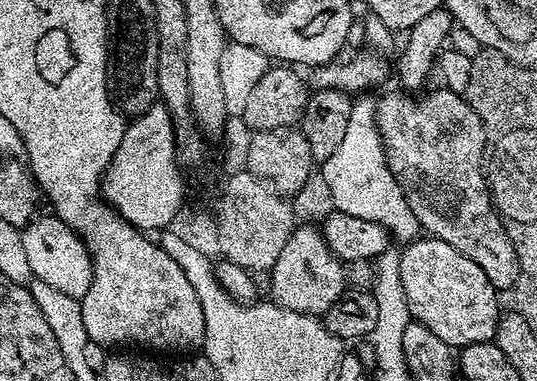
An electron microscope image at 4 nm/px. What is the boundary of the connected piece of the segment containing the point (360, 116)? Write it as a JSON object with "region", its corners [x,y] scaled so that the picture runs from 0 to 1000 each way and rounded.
{"region":[[[670,249],[657,262],[644,357],[629,373],[622,407],[600,425],[600,451],[618,514],[618,549],[689,575],[723,604],[736,630],[739,622],[745,638],[773,633],[784,609],[782,588],[764,549],[764,533],[756,533],[749,491],[723,446],[715,378],[700,331],[700,265],[685,255],[691,252]]]}

